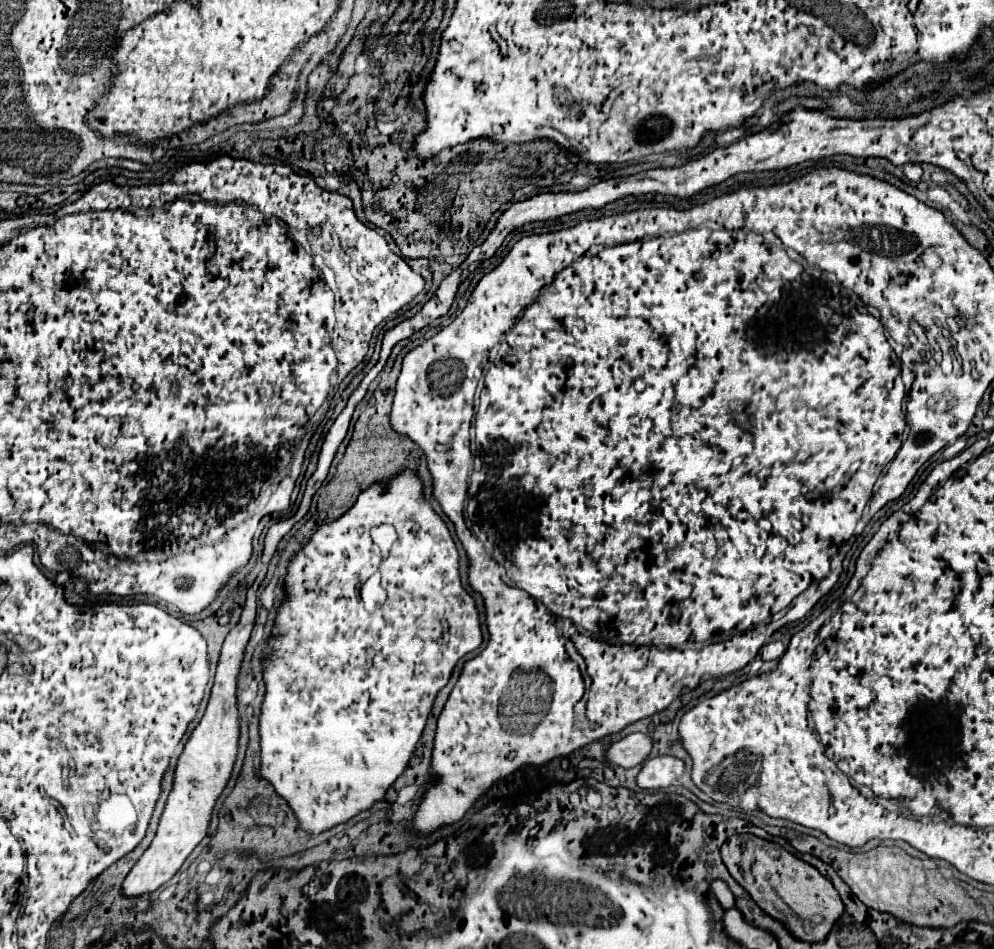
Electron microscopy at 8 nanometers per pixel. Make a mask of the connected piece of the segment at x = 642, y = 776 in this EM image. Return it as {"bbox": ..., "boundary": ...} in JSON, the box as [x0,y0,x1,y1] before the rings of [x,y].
{"bbox":[636,755,684,791],"boundary":[[[670,755],[654,757],[642,765],[640,773],[636,775],[636,785],[644,791],[658,791],[672,785],[672,781],[676,781],[682,773],[684,763],[680,759]]]}

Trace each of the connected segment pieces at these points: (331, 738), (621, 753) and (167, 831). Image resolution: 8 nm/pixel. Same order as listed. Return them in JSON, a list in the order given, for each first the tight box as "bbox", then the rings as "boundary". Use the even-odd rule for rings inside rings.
[{"bbox":[258,469,482,835],"boundary":[[[400,469],[396,475],[388,477],[386,481],[372,483],[366,491],[362,491],[358,495],[358,501],[342,517],[338,517],[334,521],[328,521],[328,523],[322,523],[318,527],[318,531],[310,537],[310,541],[298,553],[294,553],[294,557],[290,559],[290,563],[286,567],[286,577],[284,577],[284,591],[286,591],[286,597],[284,597],[284,601],[282,601],[278,613],[276,613],[272,635],[266,643],[264,659],[262,659],[262,679],[264,679],[264,685],[266,685],[266,693],[264,693],[264,701],[262,701],[262,707],[260,707],[260,725],[258,725],[258,733],[260,733],[260,777],[264,781],[268,781],[274,787],[274,791],[278,793],[278,797],[282,797],[288,803],[290,811],[294,813],[294,817],[298,821],[298,827],[302,831],[306,831],[308,835],[318,835],[318,833],[324,833],[324,831],[328,831],[328,829],[332,829],[340,823],[346,823],[348,819],[356,817],[360,811],[366,811],[374,803],[384,799],[388,787],[408,767],[408,761],[414,755],[414,749],[418,745],[418,739],[422,735],[422,729],[426,725],[426,719],[430,715],[430,709],[434,705],[436,695],[448,683],[456,663],[464,655],[476,651],[482,645],[482,631],[480,631],[476,601],[464,589],[462,579],[460,579],[458,549],[456,549],[456,545],[450,537],[450,531],[448,531],[446,523],[442,521],[442,517],[436,515],[432,505],[424,499],[424,485],[422,485],[418,473],[412,471],[412,469]],[[378,523],[392,523],[398,531],[398,541],[392,545],[386,561],[384,559],[380,561],[378,547],[370,539],[370,529]],[[374,571],[382,573],[384,589],[388,591],[388,599],[384,601],[384,605],[378,611],[368,615],[364,605],[362,605],[360,587]]]},{"bbox":[606,733,652,769],"boundary":[[[632,733],[632,735],[626,735],[624,739],[612,743],[606,749],[606,761],[610,765],[630,769],[630,767],[644,763],[644,759],[650,753],[650,747],[652,747],[652,739],[648,735]]]},{"bbox":[122,573,262,897],"boundary":[[[262,573],[260,577],[254,581],[254,585],[248,589],[248,597],[246,597],[246,603],[244,603],[244,609],[242,609],[242,617],[238,621],[238,625],[226,635],[226,641],[224,641],[224,647],[222,647],[222,653],[220,653],[220,661],[218,661],[218,669],[216,669],[216,677],[214,677],[214,685],[212,685],[212,693],[210,693],[210,701],[208,701],[208,707],[206,707],[206,713],[202,717],[202,721],[196,725],[196,729],[192,731],[180,759],[178,759],[178,765],[176,765],[176,771],[174,771],[174,785],[172,785],[172,791],[168,795],[168,801],[166,801],[166,809],[160,817],[160,823],[158,823],[158,831],[156,831],[156,837],[154,841],[150,843],[150,847],[146,849],[146,853],[140,857],[140,861],[130,869],[130,873],[126,875],[124,883],[122,883],[122,895],[126,897],[138,897],[138,895],[150,895],[154,893],[160,885],[164,885],[166,881],[170,881],[176,871],[182,867],[182,863],[186,861],[186,857],[192,853],[192,849],[204,839],[206,835],[206,829],[208,829],[208,823],[210,823],[210,817],[212,817],[212,809],[214,809],[214,803],[216,799],[220,797],[222,789],[226,787],[228,779],[230,779],[230,773],[232,773],[232,765],[234,765],[234,759],[236,759],[236,747],[238,747],[238,713],[236,713],[236,679],[238,679],[238,671],[240,671],[240,663],[242,663],[242,655],[244,655],[244,647],[250,639],[250,631],[254,627],[254,617],[256,617],[256,589],[262,581]]]}]

